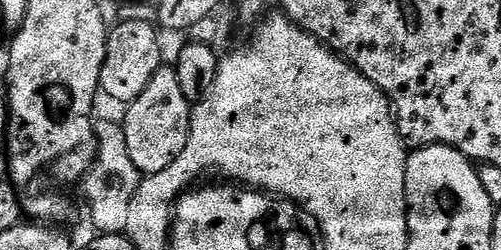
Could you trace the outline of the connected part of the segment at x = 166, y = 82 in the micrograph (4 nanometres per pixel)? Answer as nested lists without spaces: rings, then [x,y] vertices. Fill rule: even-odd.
[[[169,64],[162,65],[161,69],[155,72],[155,76],[151,76],[151,84],[147,84],[147,88],[143,88],[143,92],[135,101],[128,103],[123,123],[127,155],[130,156],[141,176],[158,174],[163,172],[163,168],[171,168],[171,164],[175,164],[179,152],[183,152],[183,148],[187,148],[190,113],[191,103],[187,100],[187,96],[183,96],[183,88],[179,88],[179,76],[176,69]]]

